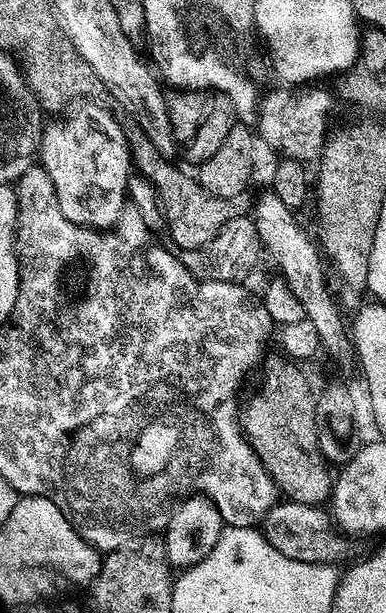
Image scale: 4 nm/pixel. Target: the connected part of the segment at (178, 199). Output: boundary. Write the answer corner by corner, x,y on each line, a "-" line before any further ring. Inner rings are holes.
153,145
148,147
150,153
146,153
142,159
132,157
132,163
140,163
137,172
146,176
154,184
158,197
162,200
162,217
166,220
166,229
170,237
182,249
202,249
218,232
225,230
230,225
236,211
225,197
217,197
204,187
199,185
193,176
188,177
180,170
169,165
165,154
159,152

